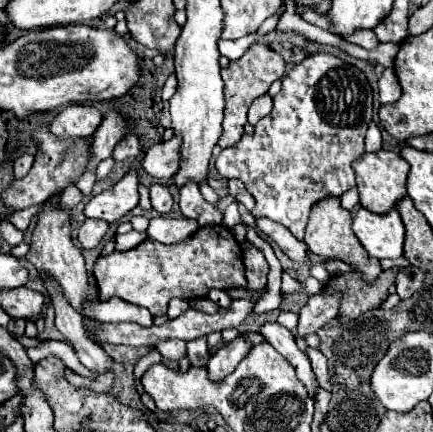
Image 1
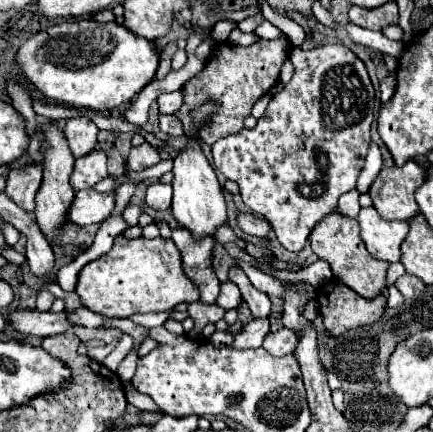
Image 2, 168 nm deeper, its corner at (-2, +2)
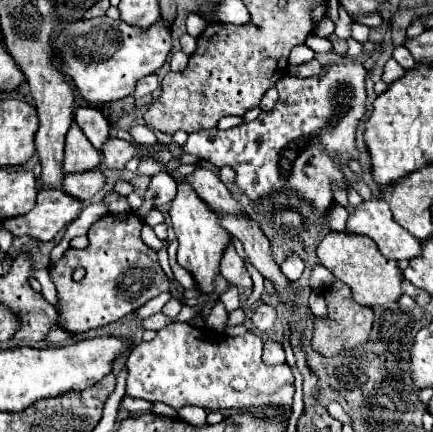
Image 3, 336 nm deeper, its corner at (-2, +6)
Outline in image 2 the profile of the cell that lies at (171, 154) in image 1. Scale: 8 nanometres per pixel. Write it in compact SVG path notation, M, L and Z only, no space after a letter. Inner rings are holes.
M143 143L139 147L131 147L125 167L127 167L127 171L143 171L143 169L153 167L159 161L161 159L159 159L157 149L153 149L149 143Z

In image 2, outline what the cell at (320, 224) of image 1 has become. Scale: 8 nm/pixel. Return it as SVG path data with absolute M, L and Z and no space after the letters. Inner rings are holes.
M331 213L323 221L319 221L319 225L315 225L313 233L309 235L309 241L311 241L313 253L319 259L327 261L333 275L345 285L349 285L349 289L353 289L355 293L363 295L365 299L375 299L387 289L387 267L389 265L385 261L371 257L367 249L363 249L363 239L359 237L357 219Z

